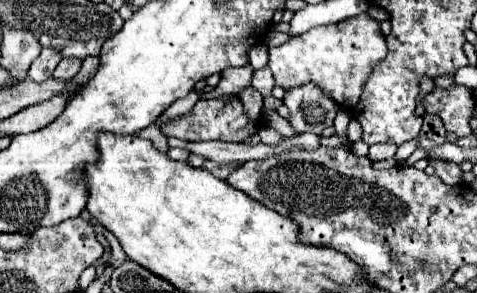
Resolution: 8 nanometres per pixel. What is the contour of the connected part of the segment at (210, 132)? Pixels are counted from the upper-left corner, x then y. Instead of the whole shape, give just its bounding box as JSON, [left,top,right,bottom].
[160,96,258,142]

